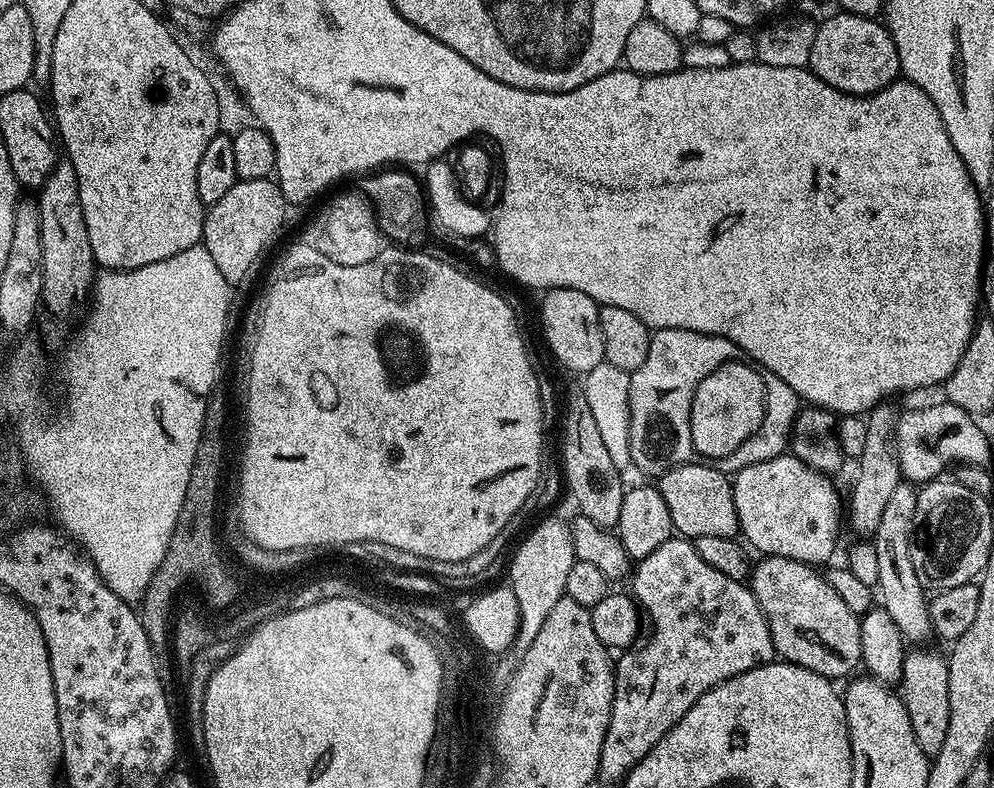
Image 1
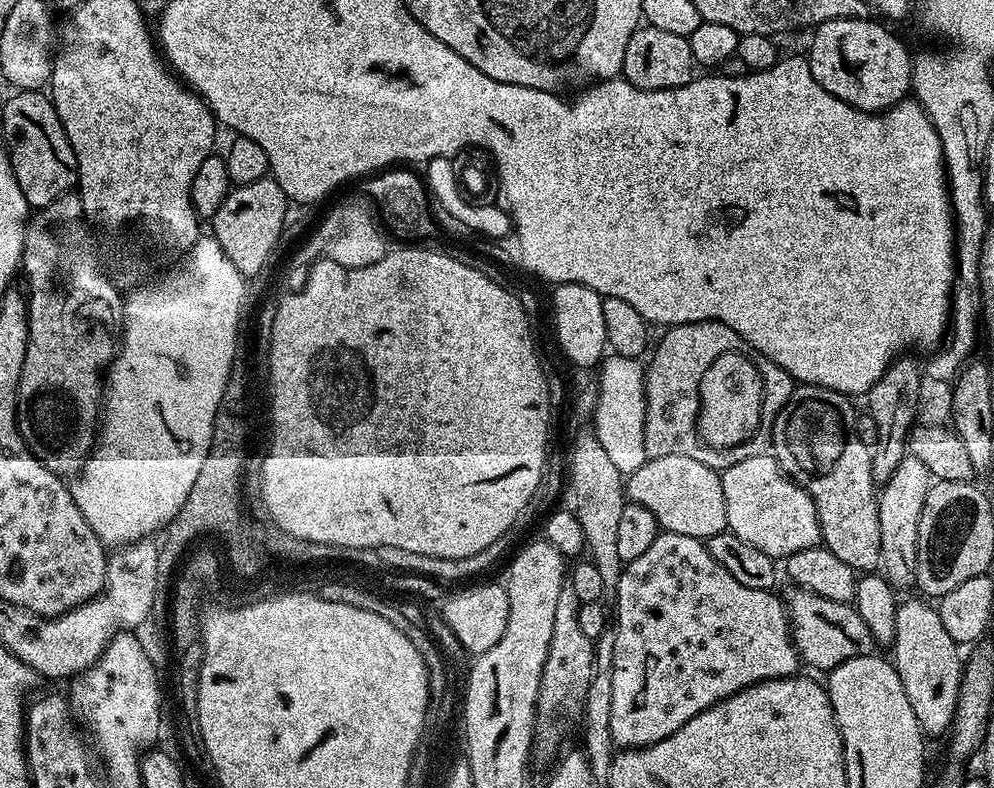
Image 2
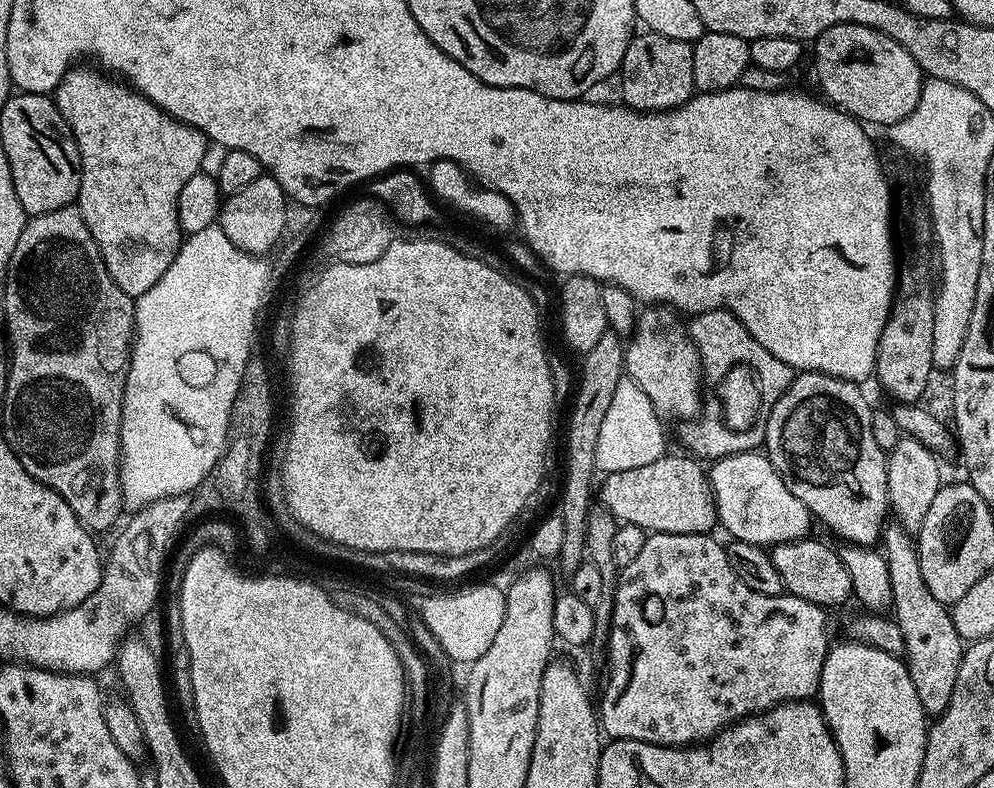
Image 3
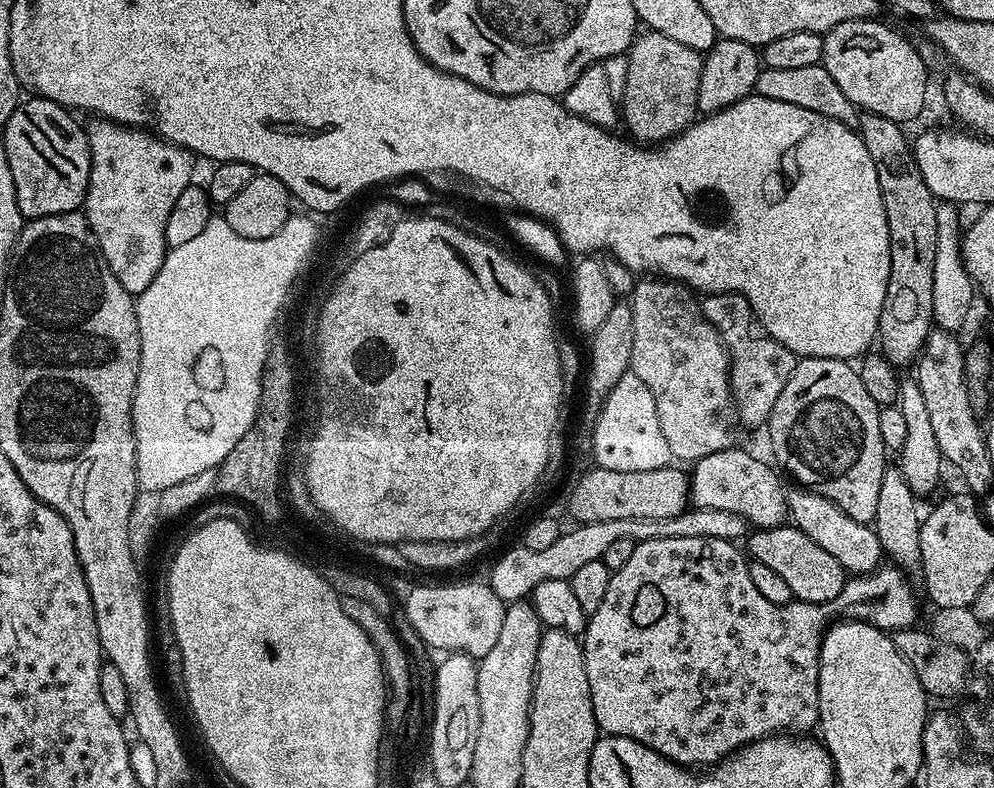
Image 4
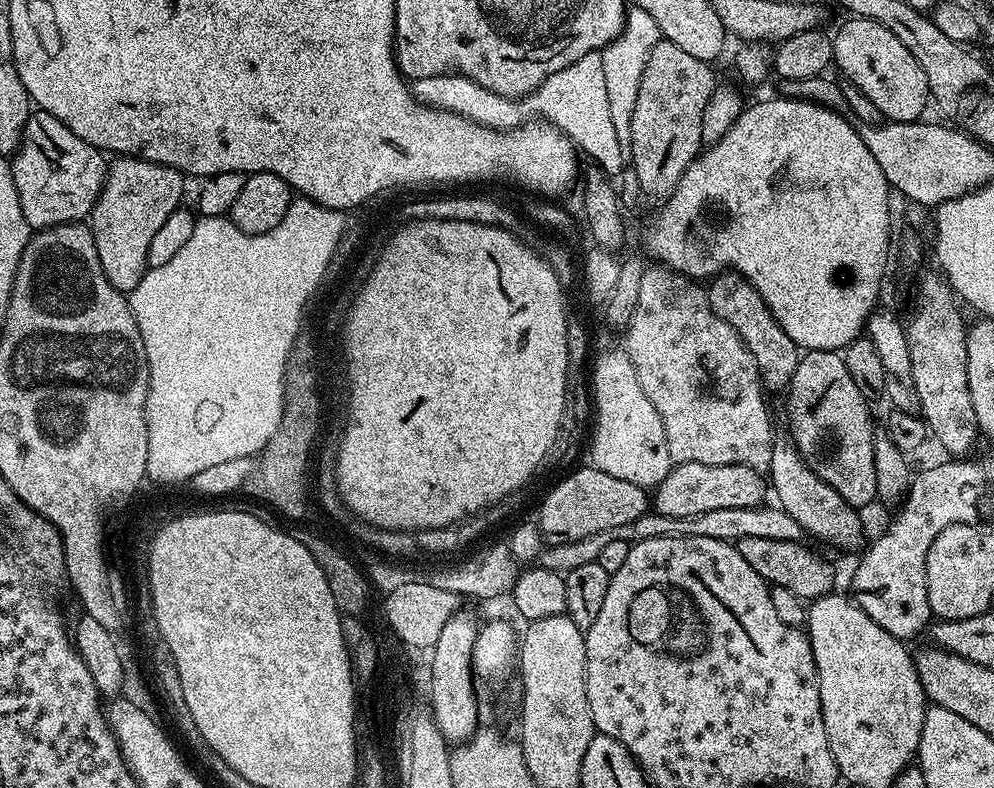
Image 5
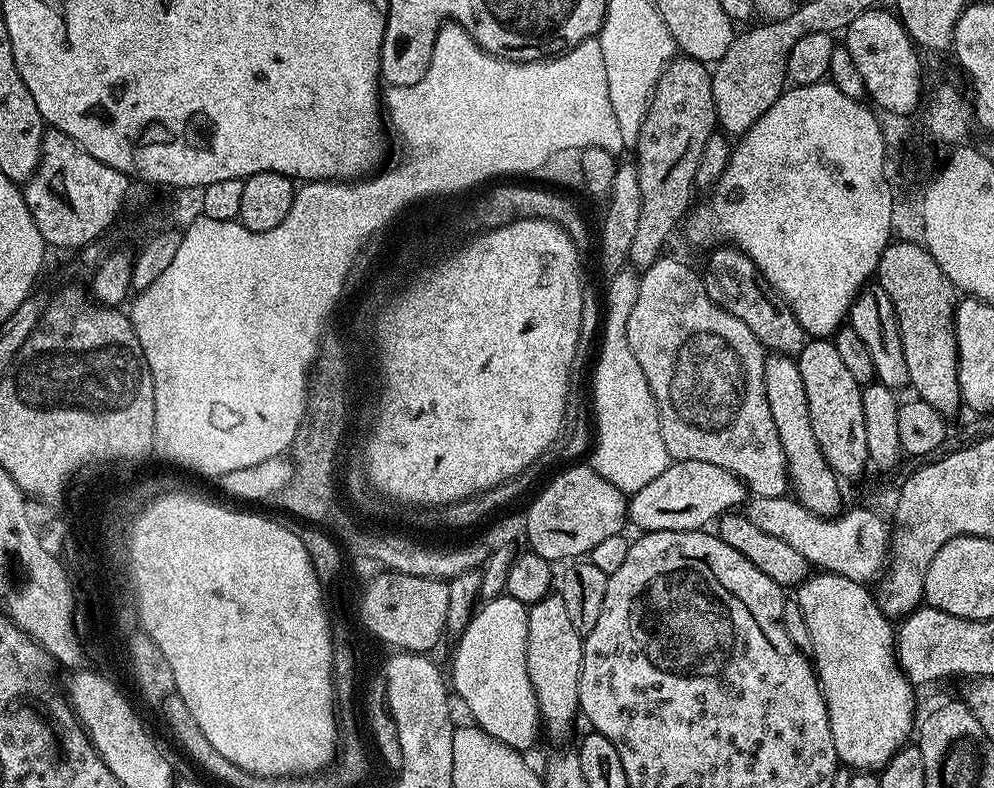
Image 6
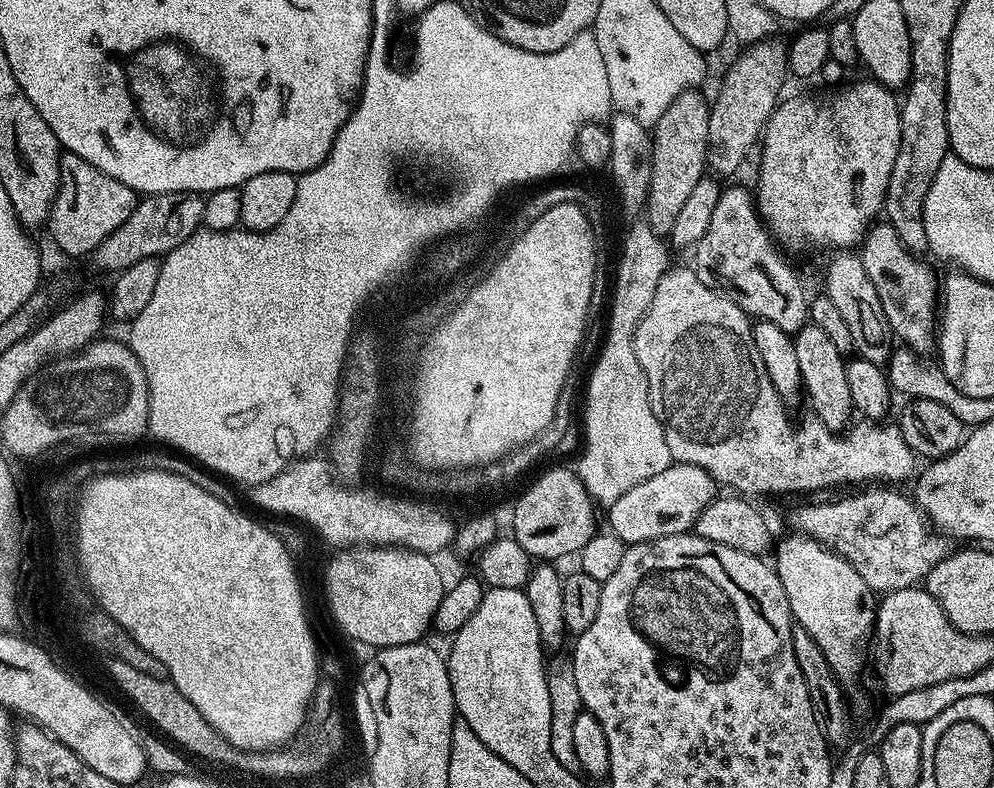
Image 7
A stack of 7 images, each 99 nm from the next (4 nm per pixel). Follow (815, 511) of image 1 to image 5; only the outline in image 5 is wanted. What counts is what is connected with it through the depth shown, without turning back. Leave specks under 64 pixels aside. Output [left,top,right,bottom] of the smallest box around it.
[654,462,766,518]

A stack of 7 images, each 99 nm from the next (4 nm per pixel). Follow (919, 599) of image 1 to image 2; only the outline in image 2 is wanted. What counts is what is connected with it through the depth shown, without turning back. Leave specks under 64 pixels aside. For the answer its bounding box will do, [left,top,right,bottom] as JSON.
[878,454,933,590]

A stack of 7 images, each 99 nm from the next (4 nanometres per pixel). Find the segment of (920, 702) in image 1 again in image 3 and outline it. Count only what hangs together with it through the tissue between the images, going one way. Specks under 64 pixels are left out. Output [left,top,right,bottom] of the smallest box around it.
[882,523,966,718]

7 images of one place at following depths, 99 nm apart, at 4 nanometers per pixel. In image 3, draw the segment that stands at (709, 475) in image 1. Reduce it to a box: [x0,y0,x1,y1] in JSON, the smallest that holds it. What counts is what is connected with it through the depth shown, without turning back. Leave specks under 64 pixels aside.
[598,454,718,536]

